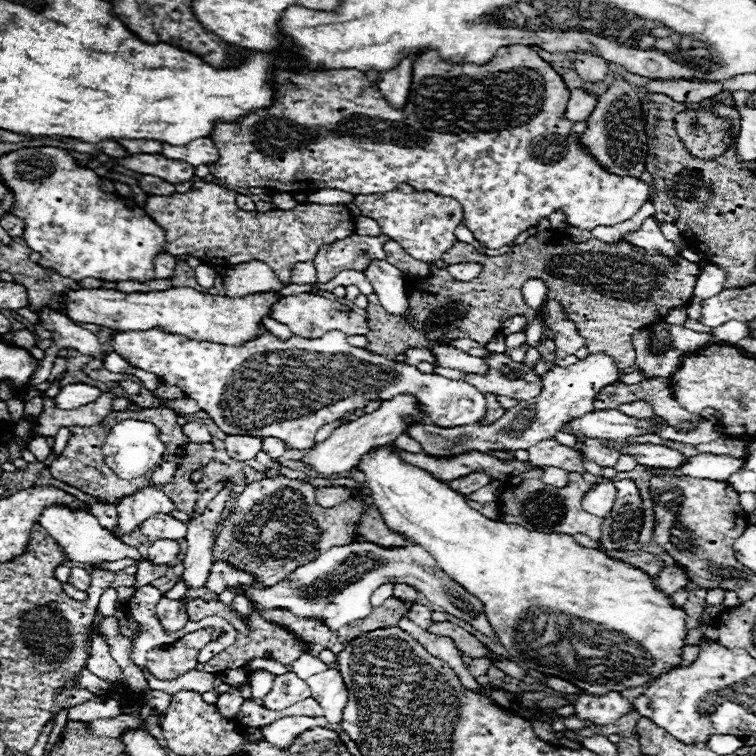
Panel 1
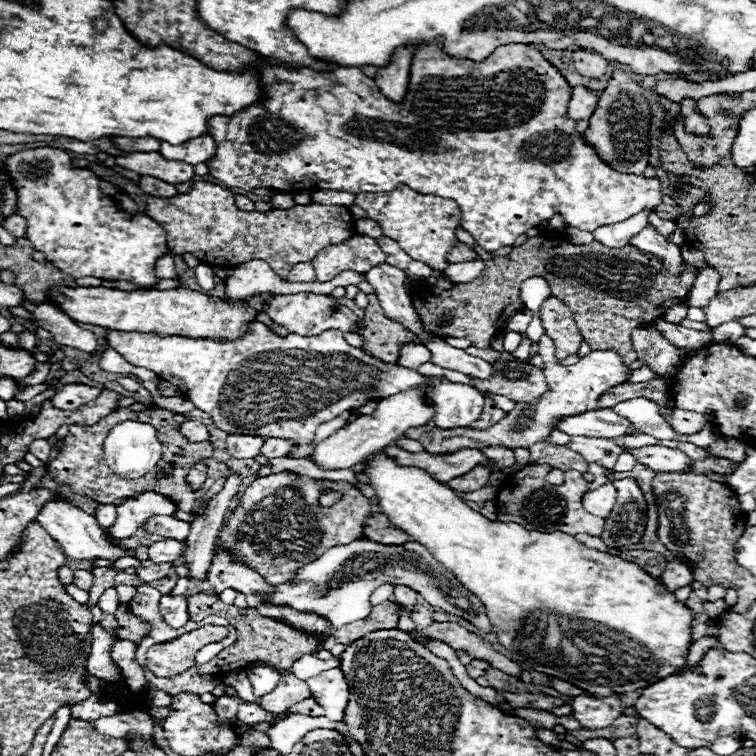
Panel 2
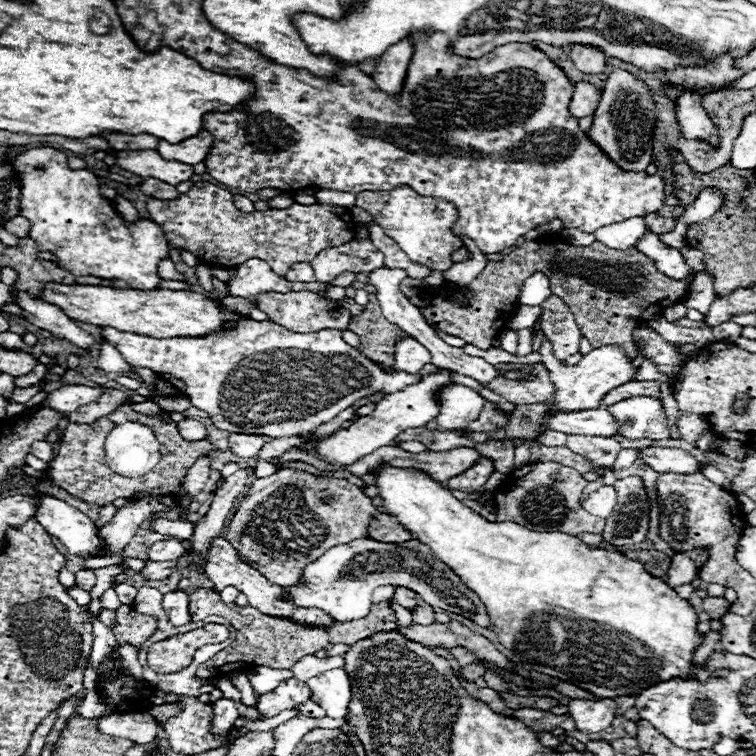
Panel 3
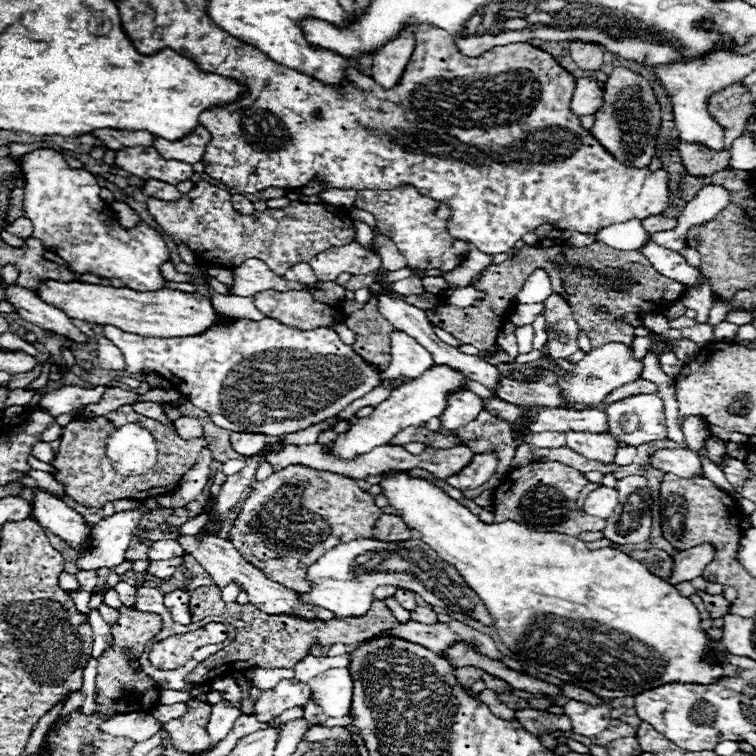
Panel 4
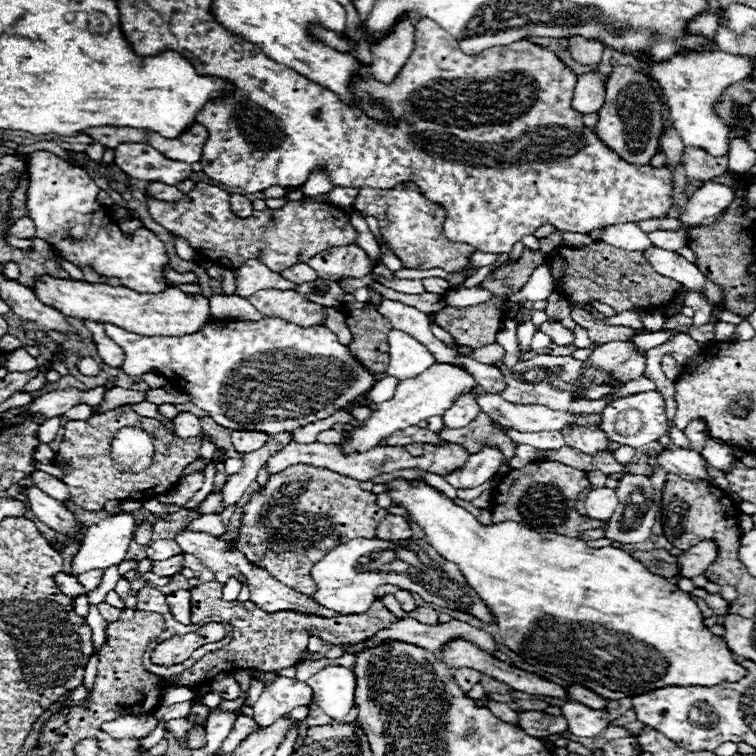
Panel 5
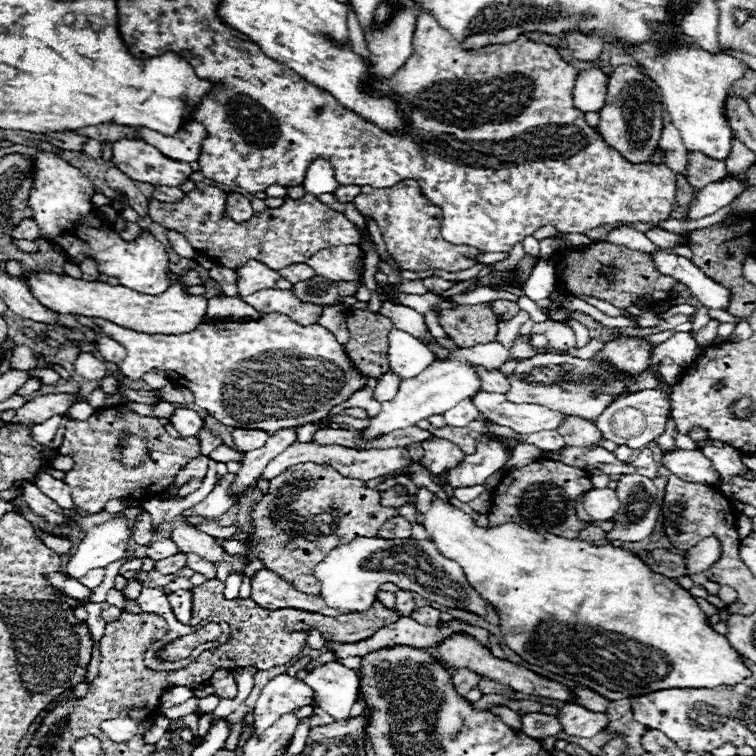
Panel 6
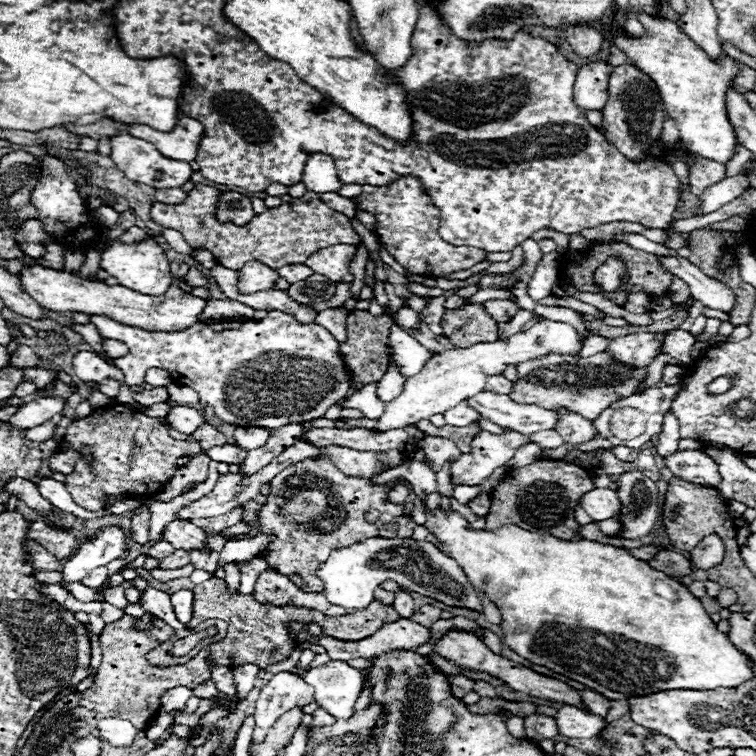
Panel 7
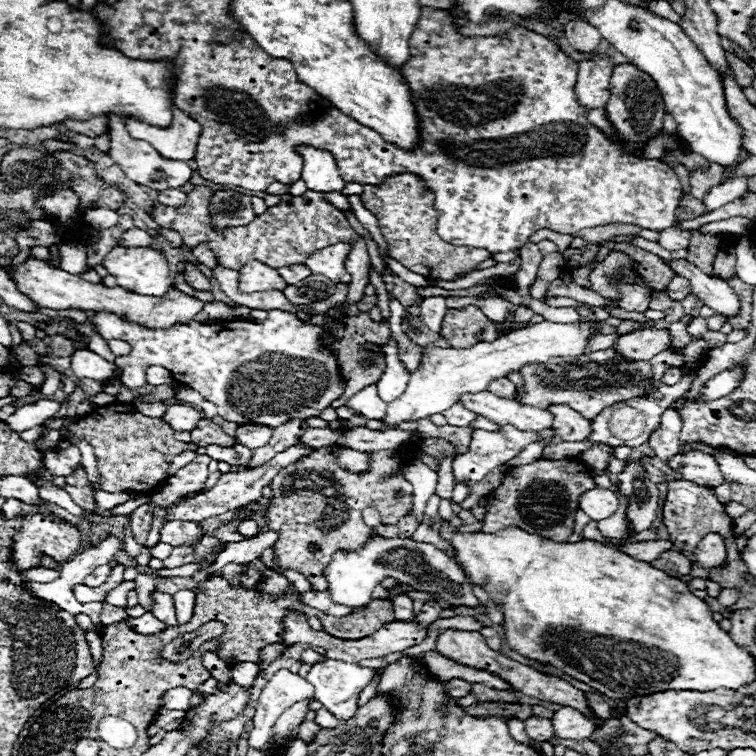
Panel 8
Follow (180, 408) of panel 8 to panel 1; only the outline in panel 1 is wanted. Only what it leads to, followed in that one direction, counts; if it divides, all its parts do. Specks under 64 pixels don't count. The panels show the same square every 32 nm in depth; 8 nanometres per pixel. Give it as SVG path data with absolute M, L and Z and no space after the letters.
M188 422L186 426L182 426L182 432L196 444L204 444L204 442L212 442L212 436L208 432L208 426L202 422Z

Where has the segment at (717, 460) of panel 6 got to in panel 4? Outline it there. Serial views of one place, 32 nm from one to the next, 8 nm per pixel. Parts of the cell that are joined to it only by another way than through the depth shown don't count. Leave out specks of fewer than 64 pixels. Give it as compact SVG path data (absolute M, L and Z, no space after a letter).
M710 438L710 440L706 442L706 448L708 448L706 456L708 456L714 464L718 464L718 460L720 460L722 456L726 456L726 452L724 452L724 442L722 442L722 440Z

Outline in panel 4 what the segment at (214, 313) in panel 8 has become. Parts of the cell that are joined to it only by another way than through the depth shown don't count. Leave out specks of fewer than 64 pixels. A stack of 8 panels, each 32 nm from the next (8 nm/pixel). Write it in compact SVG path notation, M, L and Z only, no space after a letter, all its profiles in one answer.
M214 293L210 300L219 316L254 321L260 321L266 317L254 306L252 297L244 298L233 294L222 295Z

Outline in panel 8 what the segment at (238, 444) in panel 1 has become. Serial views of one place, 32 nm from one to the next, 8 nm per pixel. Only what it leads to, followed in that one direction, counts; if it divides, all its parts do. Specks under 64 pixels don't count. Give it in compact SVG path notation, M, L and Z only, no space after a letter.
M244 424L244 426L238 426L236 430L236 442L250 448L250 450L256 450L260 446L264 446L272 436L272 428L268 426L258 426L258 424Z

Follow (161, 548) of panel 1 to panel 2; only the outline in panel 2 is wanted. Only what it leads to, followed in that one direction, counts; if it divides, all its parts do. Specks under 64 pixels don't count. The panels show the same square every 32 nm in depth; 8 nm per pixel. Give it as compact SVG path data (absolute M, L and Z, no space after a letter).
M160 540L160 542L154 542L148 548L148 556L152 562L156 564L162 564L162 562L174 562L178 556L182 554L182 544L178 540Z

